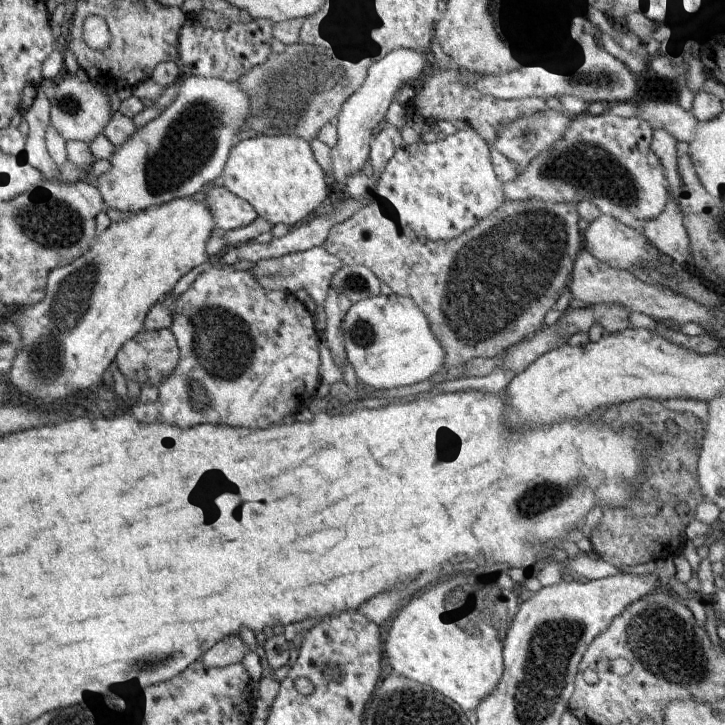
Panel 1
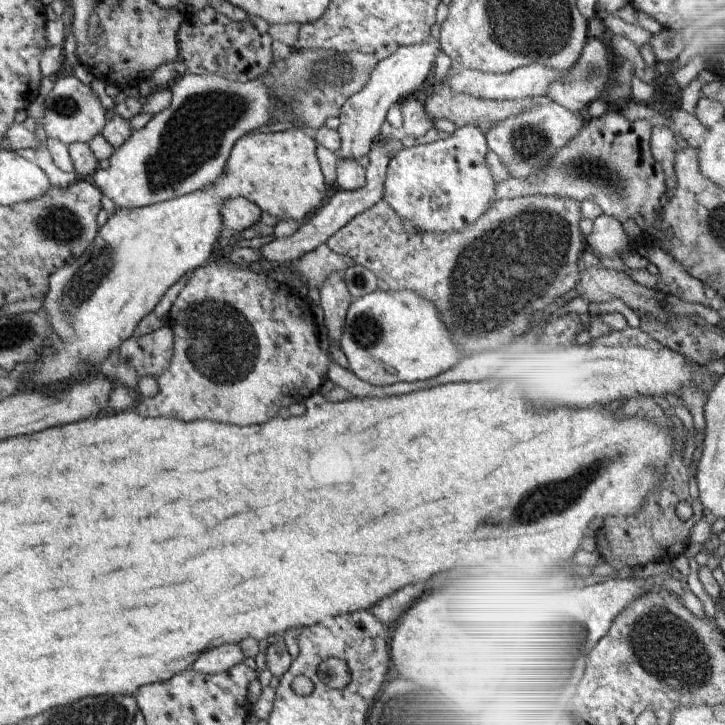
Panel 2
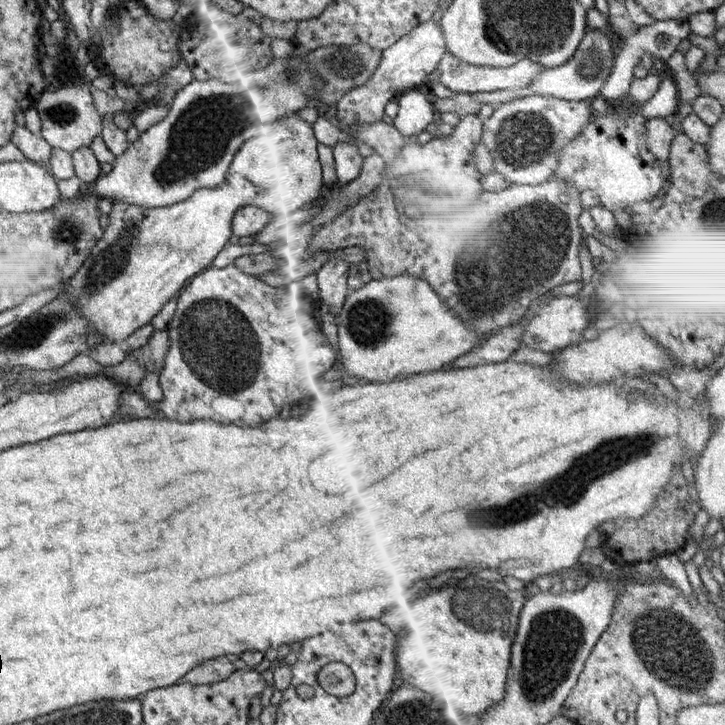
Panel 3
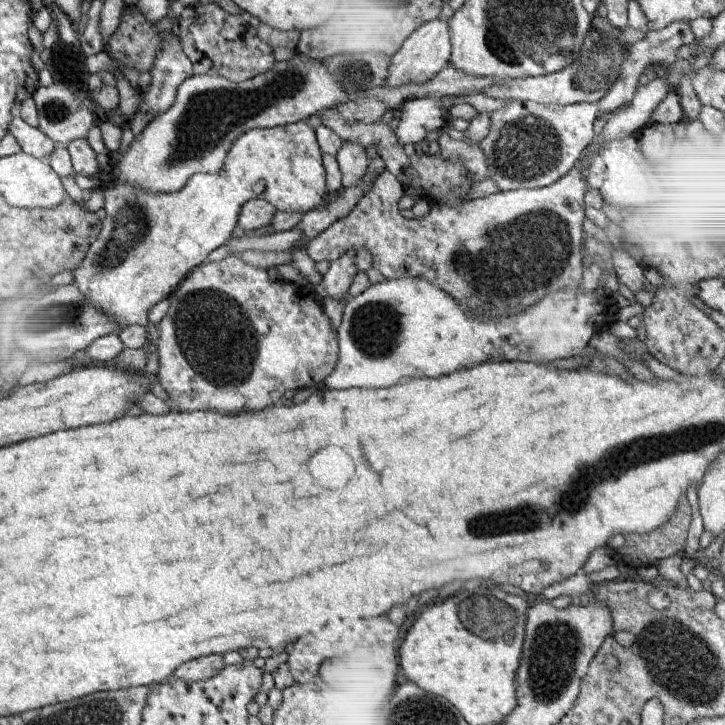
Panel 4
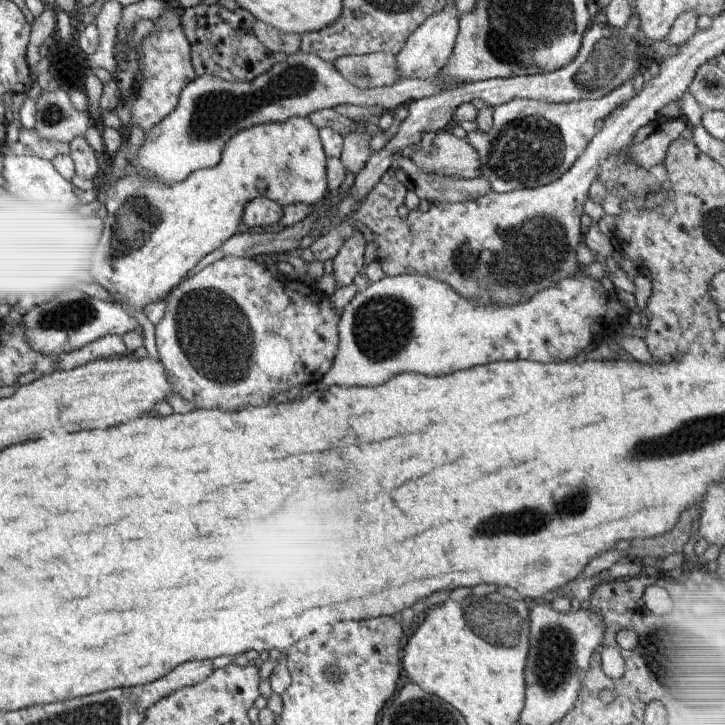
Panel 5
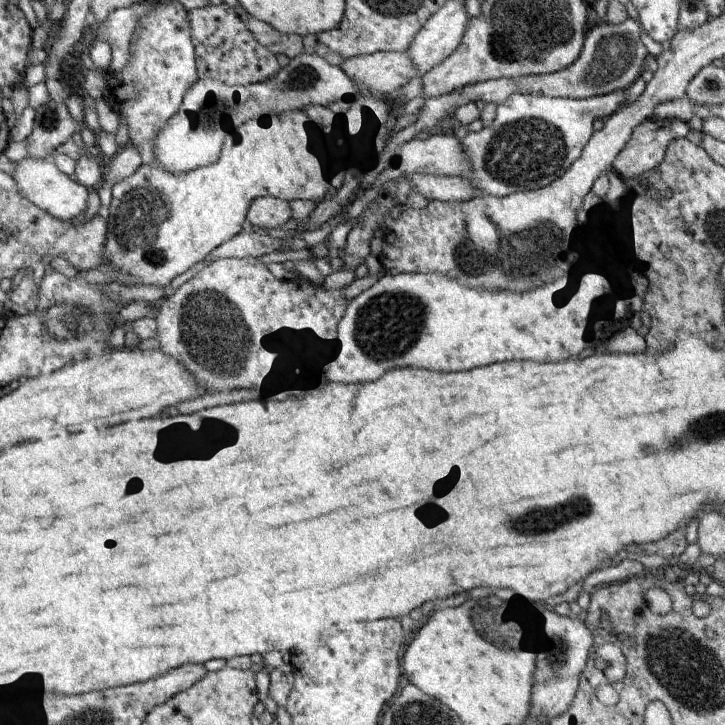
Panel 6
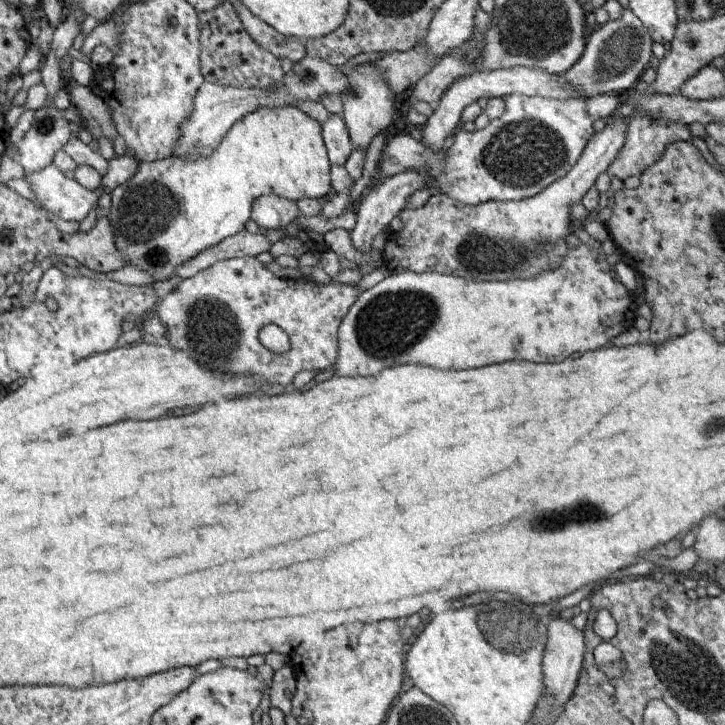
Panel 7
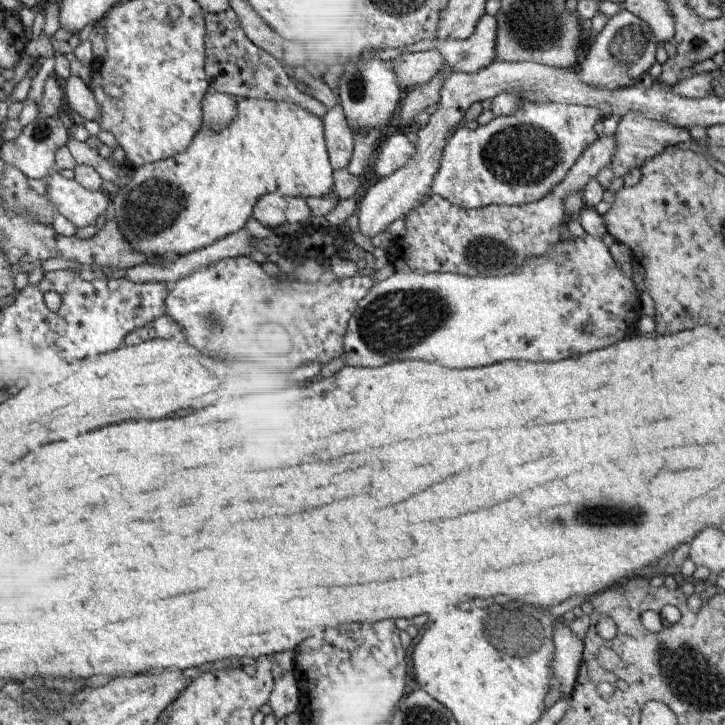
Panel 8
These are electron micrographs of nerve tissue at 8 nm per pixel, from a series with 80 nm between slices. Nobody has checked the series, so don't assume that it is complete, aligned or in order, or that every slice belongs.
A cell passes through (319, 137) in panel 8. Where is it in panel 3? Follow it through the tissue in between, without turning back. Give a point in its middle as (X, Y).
(147, 255)

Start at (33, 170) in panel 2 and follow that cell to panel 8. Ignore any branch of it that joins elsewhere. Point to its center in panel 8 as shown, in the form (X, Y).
(71, 199)

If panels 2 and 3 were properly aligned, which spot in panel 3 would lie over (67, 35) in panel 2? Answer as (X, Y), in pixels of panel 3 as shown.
(69, 41)

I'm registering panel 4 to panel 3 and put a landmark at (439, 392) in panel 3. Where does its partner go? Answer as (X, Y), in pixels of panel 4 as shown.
(441, 398)

